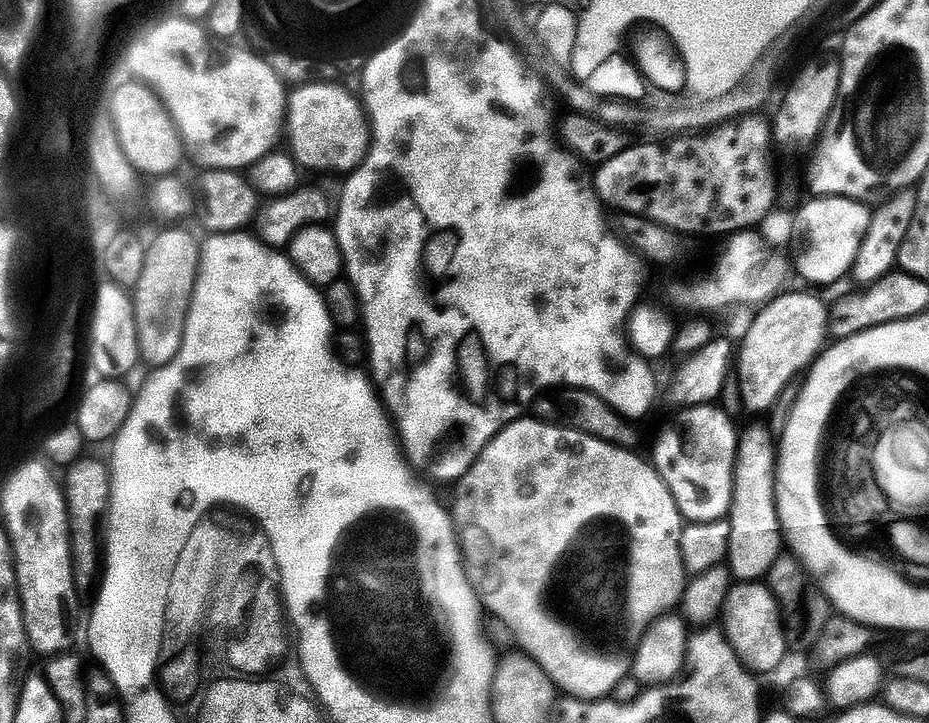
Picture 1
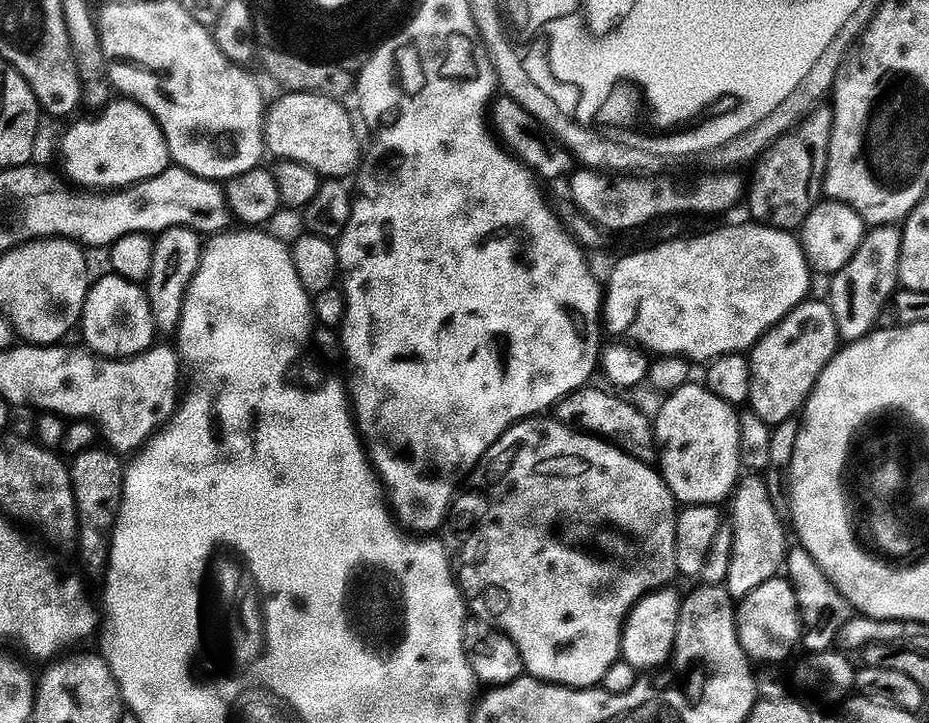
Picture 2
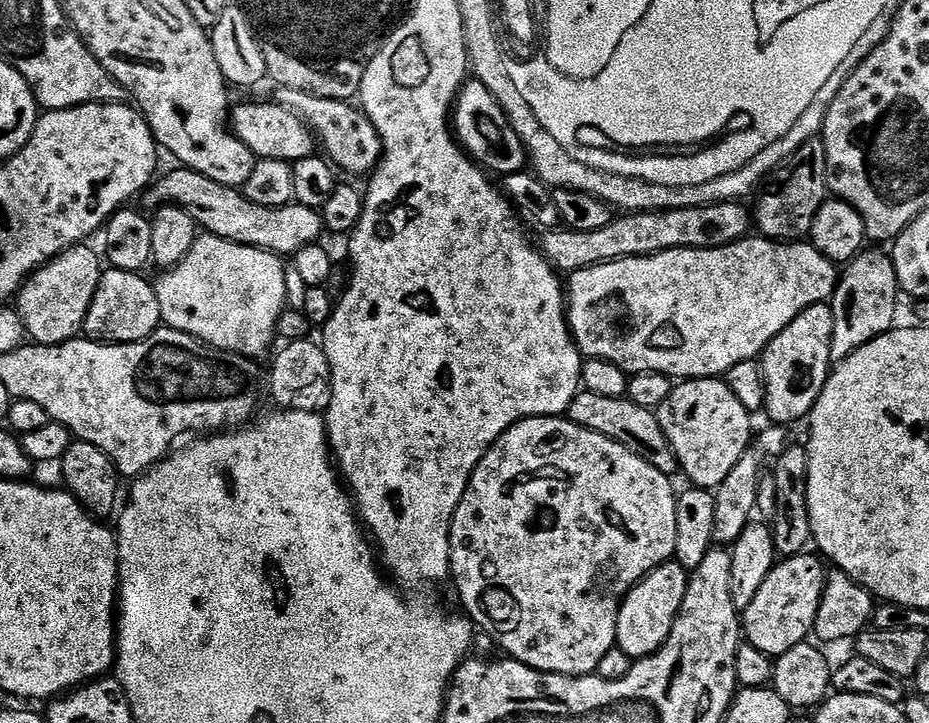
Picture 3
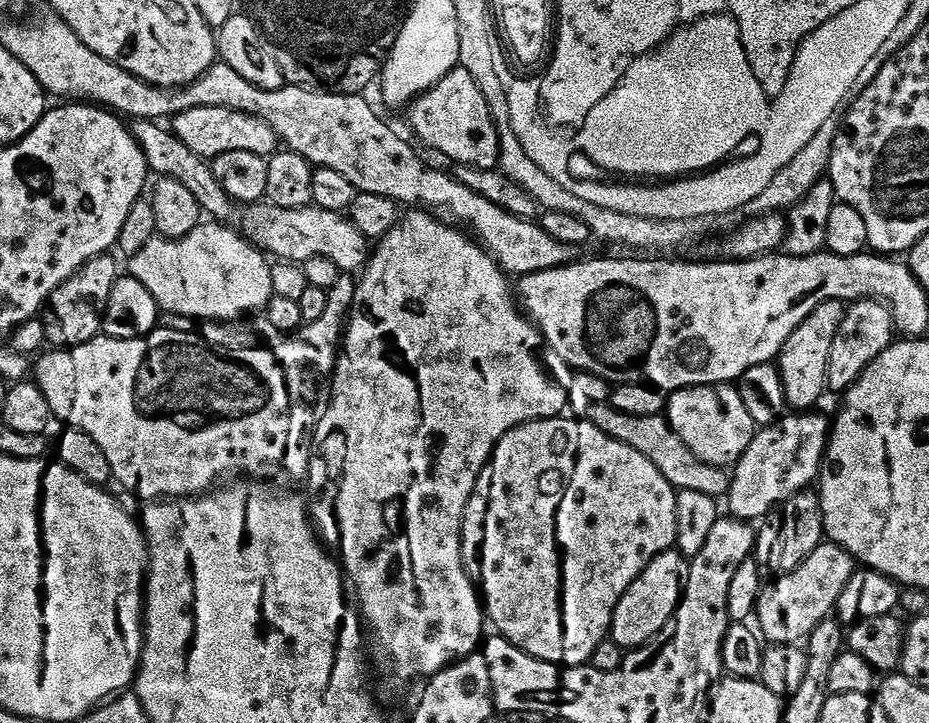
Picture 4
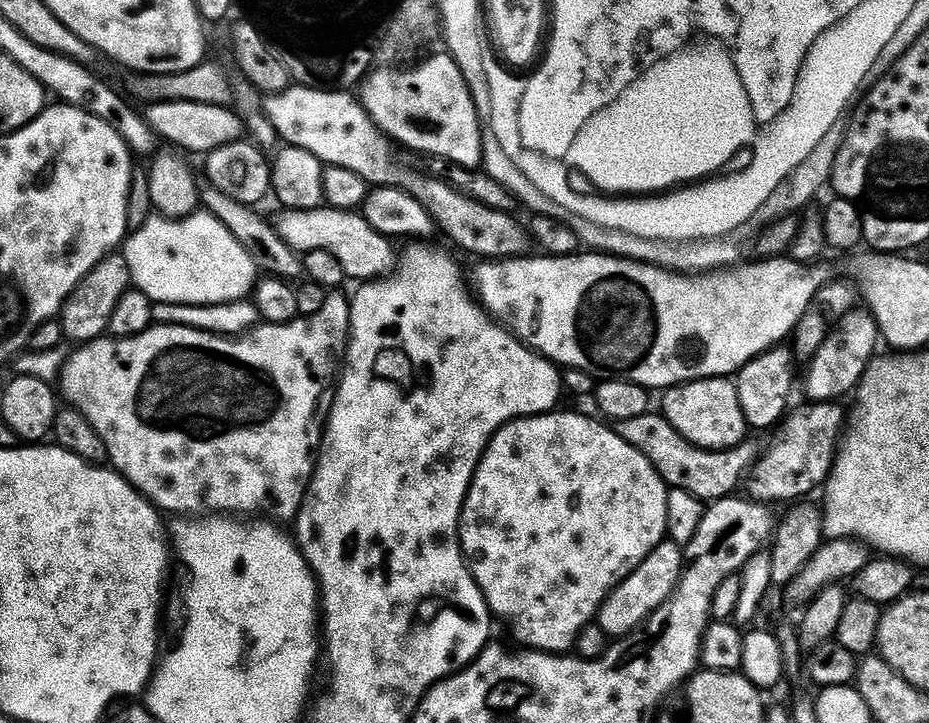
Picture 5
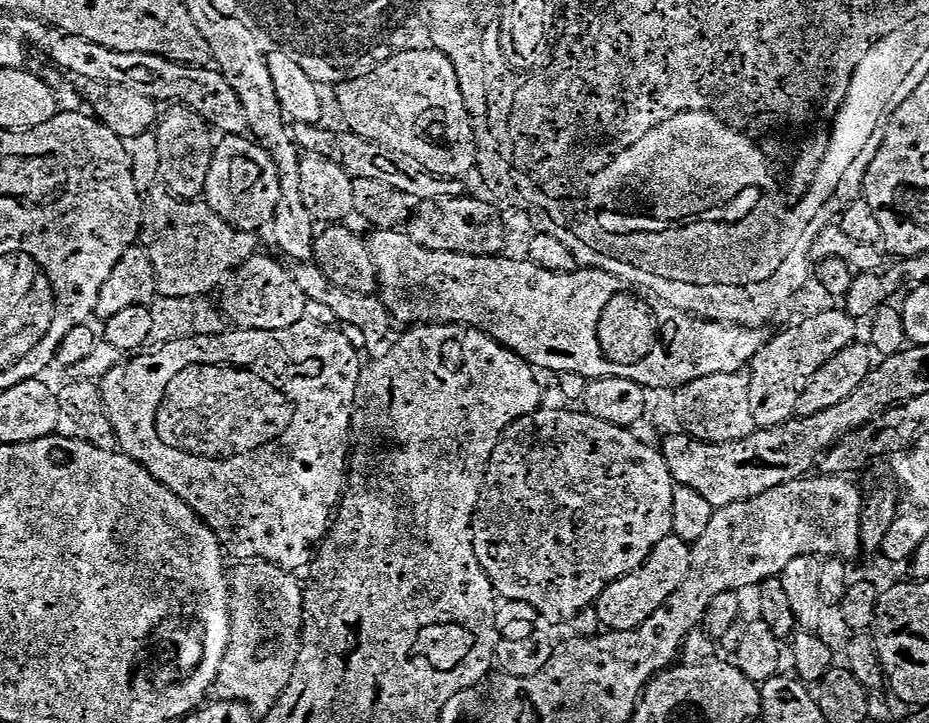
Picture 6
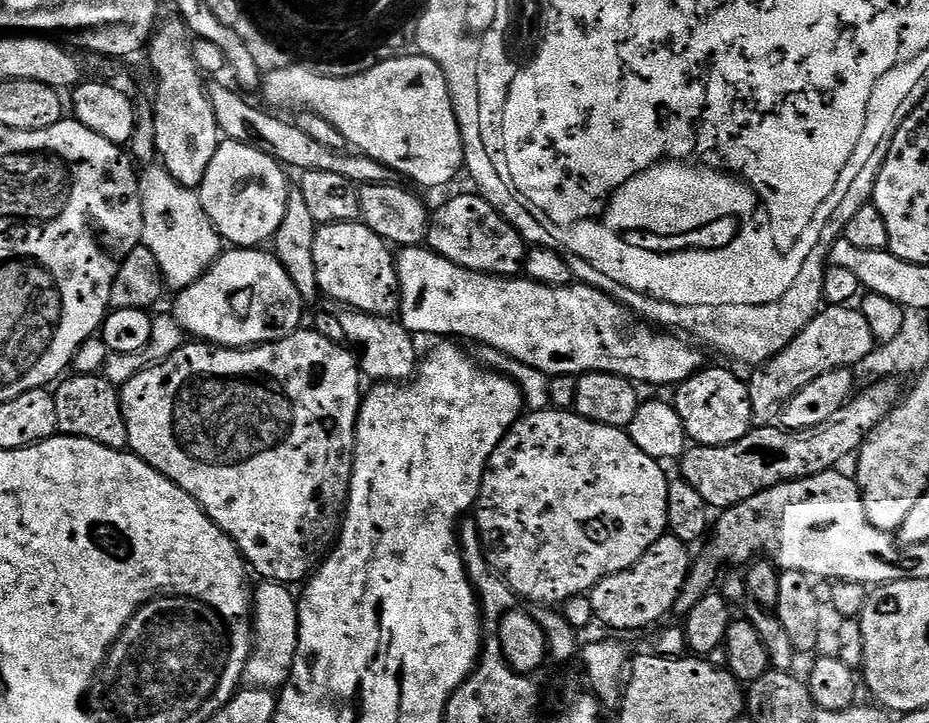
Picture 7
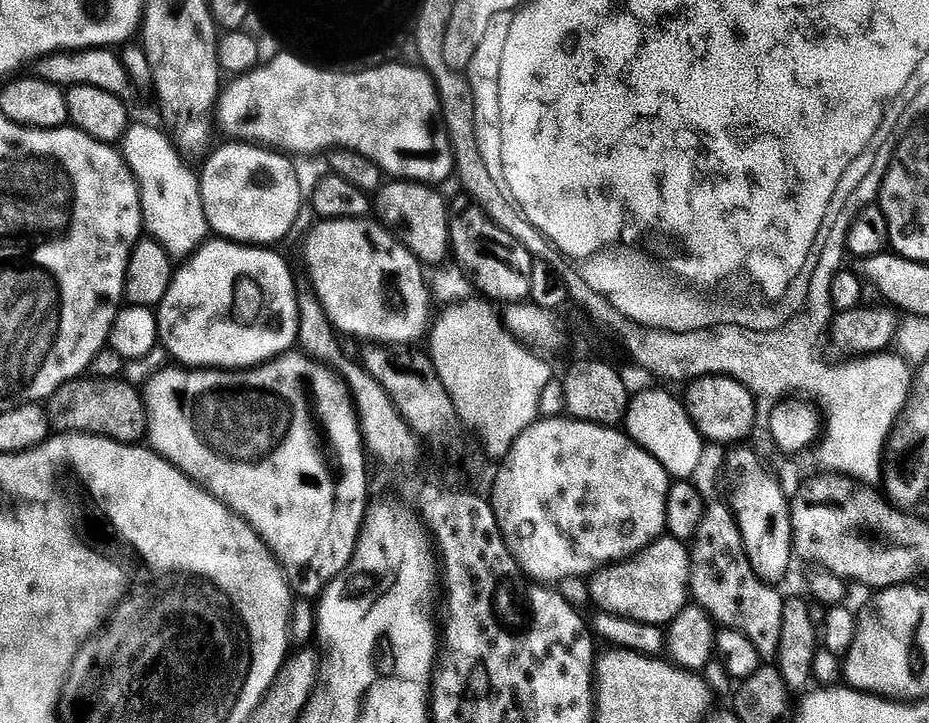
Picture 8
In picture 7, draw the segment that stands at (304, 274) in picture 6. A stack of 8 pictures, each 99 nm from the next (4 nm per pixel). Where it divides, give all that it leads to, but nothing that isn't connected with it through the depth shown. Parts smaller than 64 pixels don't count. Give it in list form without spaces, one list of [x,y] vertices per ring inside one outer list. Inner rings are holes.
[[[344,308],[340,310],[338,324],[349,344],[358,344],[358,363],[361,375],[372,379],[372,382],[404,382],[415,375],[415,369],[420,360],[416,350],[413,333],[408,332],[404,324],[393,317],[376,316],[357,309]]]

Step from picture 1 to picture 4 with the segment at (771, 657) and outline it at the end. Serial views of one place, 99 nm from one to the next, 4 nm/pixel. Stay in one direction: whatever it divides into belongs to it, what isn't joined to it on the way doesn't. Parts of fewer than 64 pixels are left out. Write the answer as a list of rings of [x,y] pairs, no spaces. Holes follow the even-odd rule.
[[[825,542],[802,562],[793,572],[777,575],[772,585],[765,587],[760,593],[760,602],[756,605],[755,619],[760,619],[759,631],[765,641],[773,645],[799,645],[807,641],[813,629],[827,619],[836,607],[842,590],[846,590],[846,582],[858,571],[858,561],[842,546]]]

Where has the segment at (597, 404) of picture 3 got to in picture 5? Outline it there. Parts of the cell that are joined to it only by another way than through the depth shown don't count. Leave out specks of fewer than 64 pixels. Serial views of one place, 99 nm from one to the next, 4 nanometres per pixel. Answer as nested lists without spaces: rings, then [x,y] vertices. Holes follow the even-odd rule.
[[[649,414],[638,418],[626,418],[615,421],[616,433],[634,450],[646,454],[646,458],[658,470],[665,484],[675,486],[694,494],[699,500],[715,502],[731,497],[736,487],[745,483],[755,463],[762,455],[762,448],[751,442],[745,442],[723,450],[699,448],[690,443],[663,414]]]

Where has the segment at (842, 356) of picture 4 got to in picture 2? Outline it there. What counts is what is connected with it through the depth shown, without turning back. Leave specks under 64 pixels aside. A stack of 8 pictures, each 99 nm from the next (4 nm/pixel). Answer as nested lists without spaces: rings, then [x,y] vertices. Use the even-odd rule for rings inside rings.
[[[884,224],[881,228],[865,231],[858,254],[854,254],[844,269],[831,277],[832,289],[826,295],[826,302],[834,310],[834,322],[840,331],[841,341],[861,340],[877,331],[884,307],[887,304],[889,307],[898,291],[903,237],[903,231],[895,224]]]

